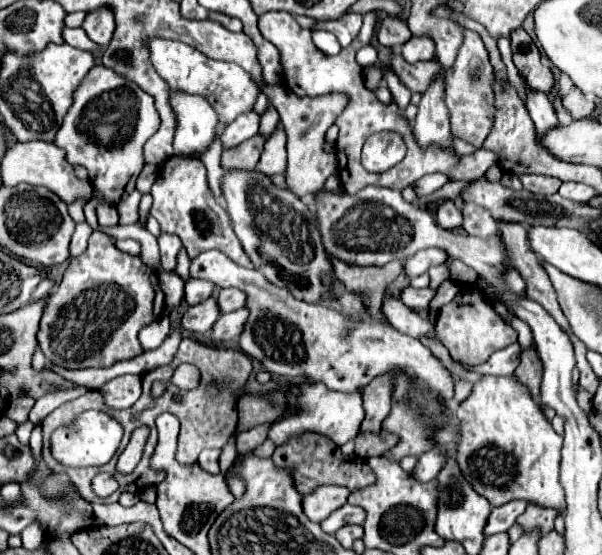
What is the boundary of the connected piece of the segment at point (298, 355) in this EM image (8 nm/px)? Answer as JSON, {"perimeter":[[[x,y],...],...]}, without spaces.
{"perimeter":[[[209,250],[197,258],[191,258],[189,274],[191,278],[209,280],[219,288],[235,286],[247,292],[245,306],[251,310],[251,314],[239,338],[239,346],[249,358],[259,360],[269,374],[305,378],[311,382],[323,382],[329,390],[353,392],[367,386],[377,374],[399,366],[417,374],[443,400],[453,398],[453,378],[449,370],[427,346],[415,338],[409,338],[407,334],[401,334],[393,326],[371,320],[353,326],[351,338],[343,340],[343,332],[349,328],[349,322],[337,314],[337,310],[293,298],[289,290],[273,286],[259,270],[241,268],[219,250]]]}

